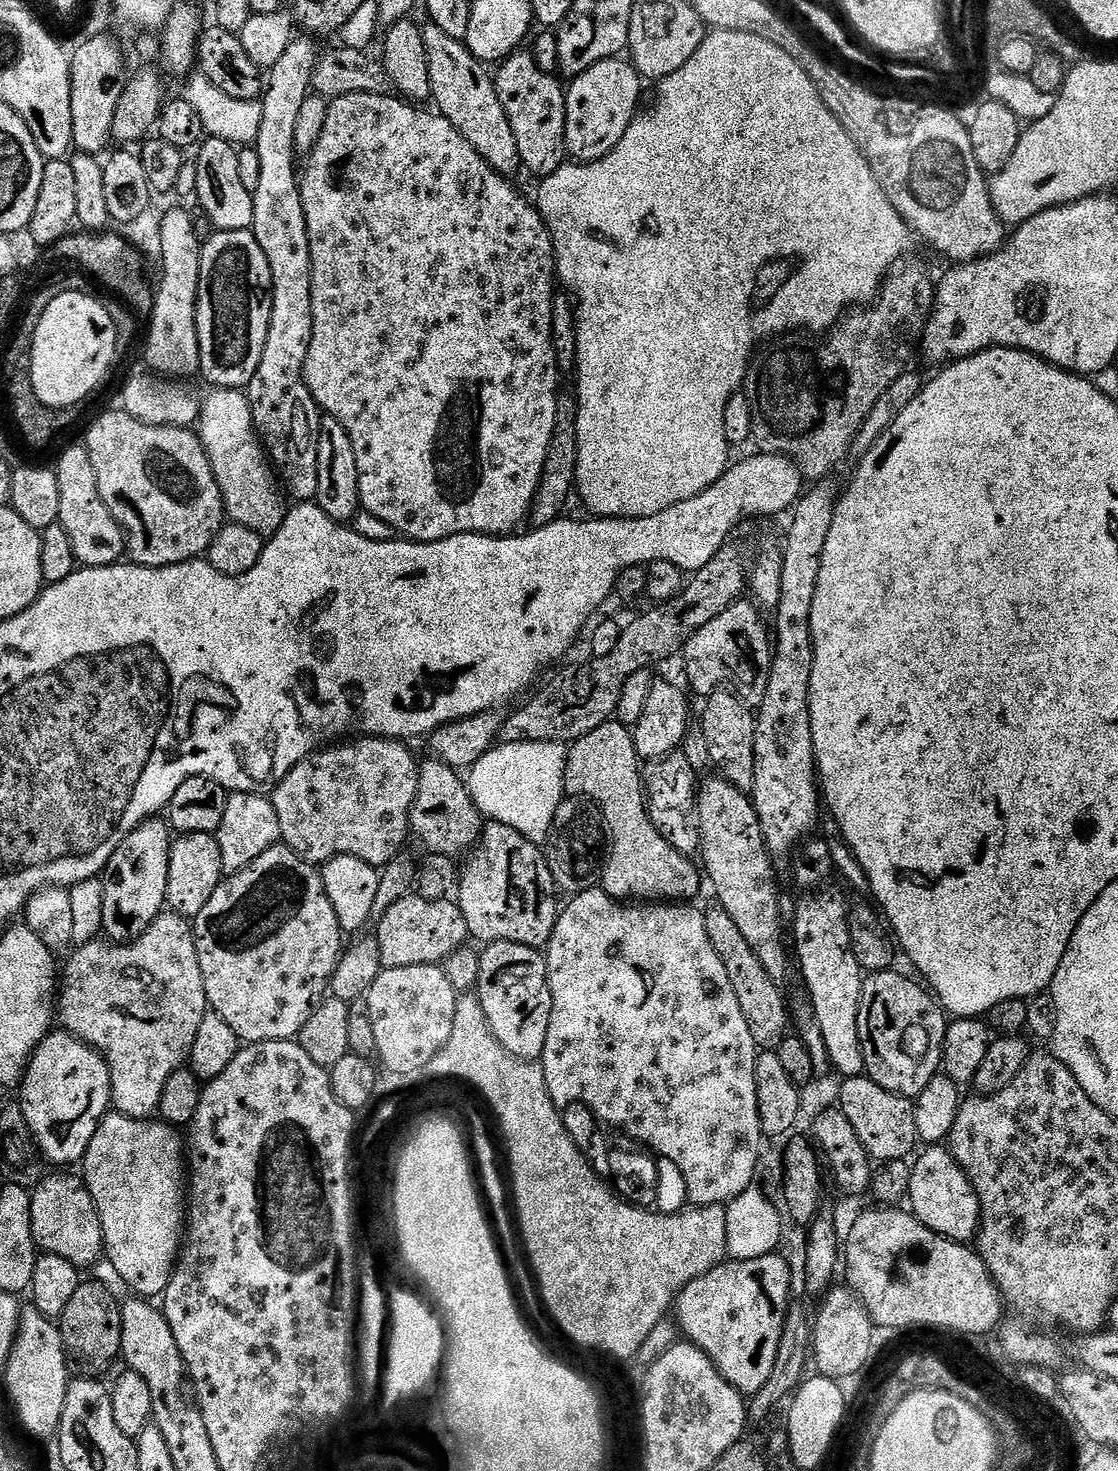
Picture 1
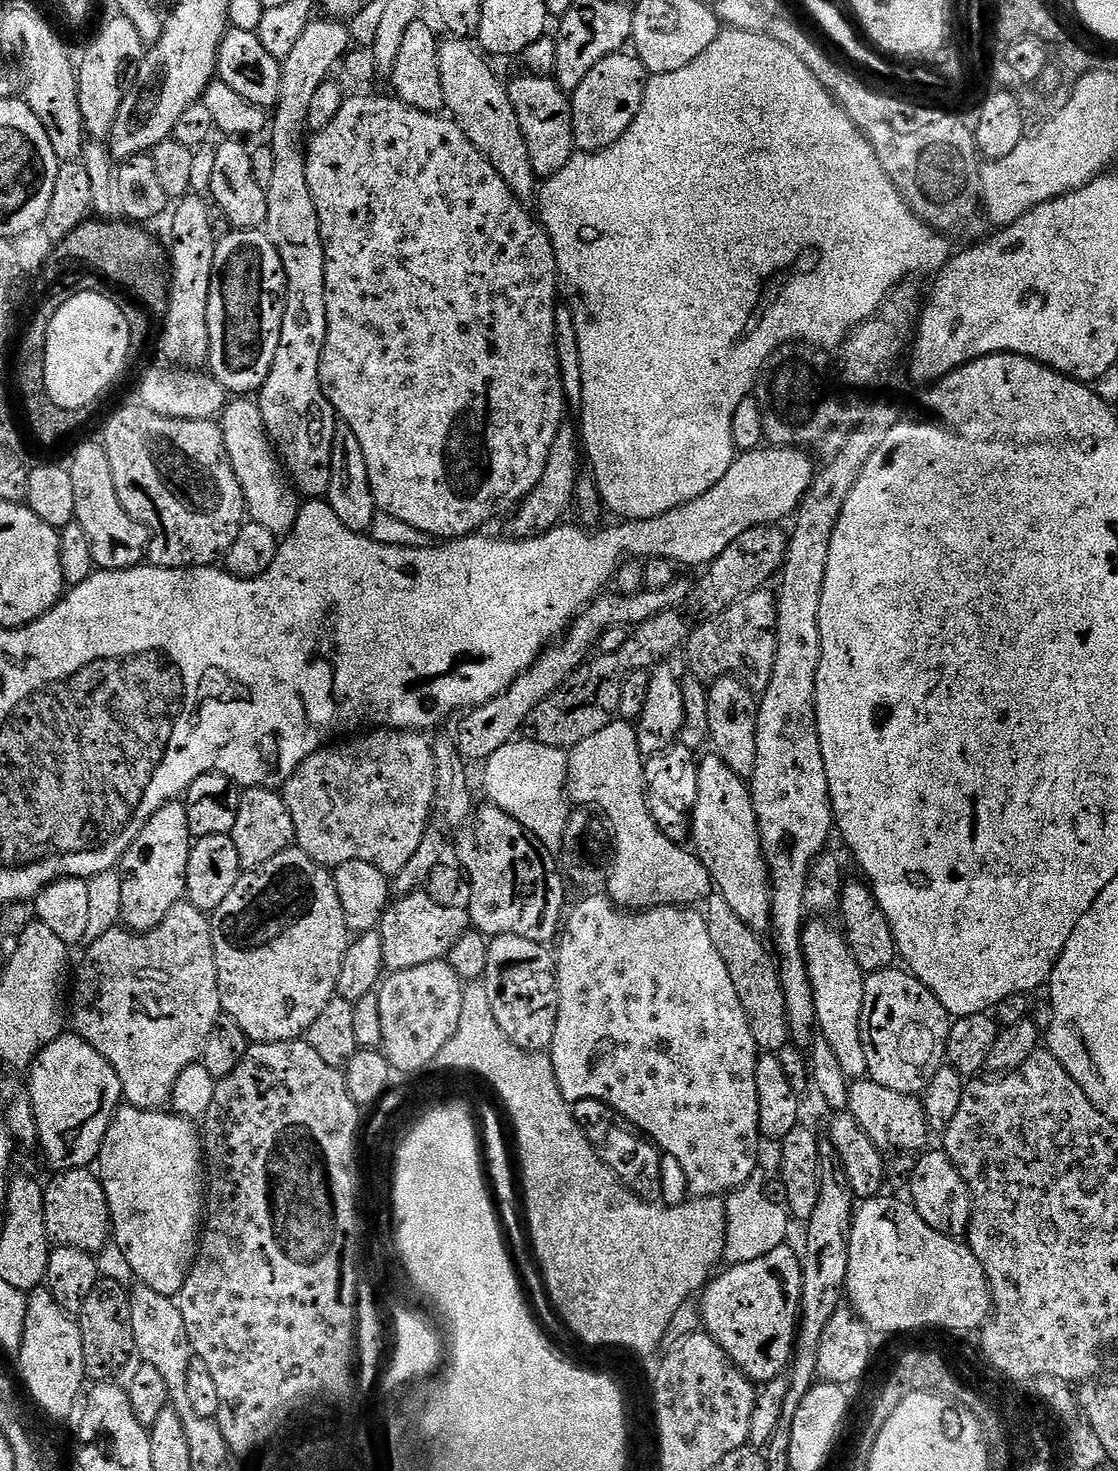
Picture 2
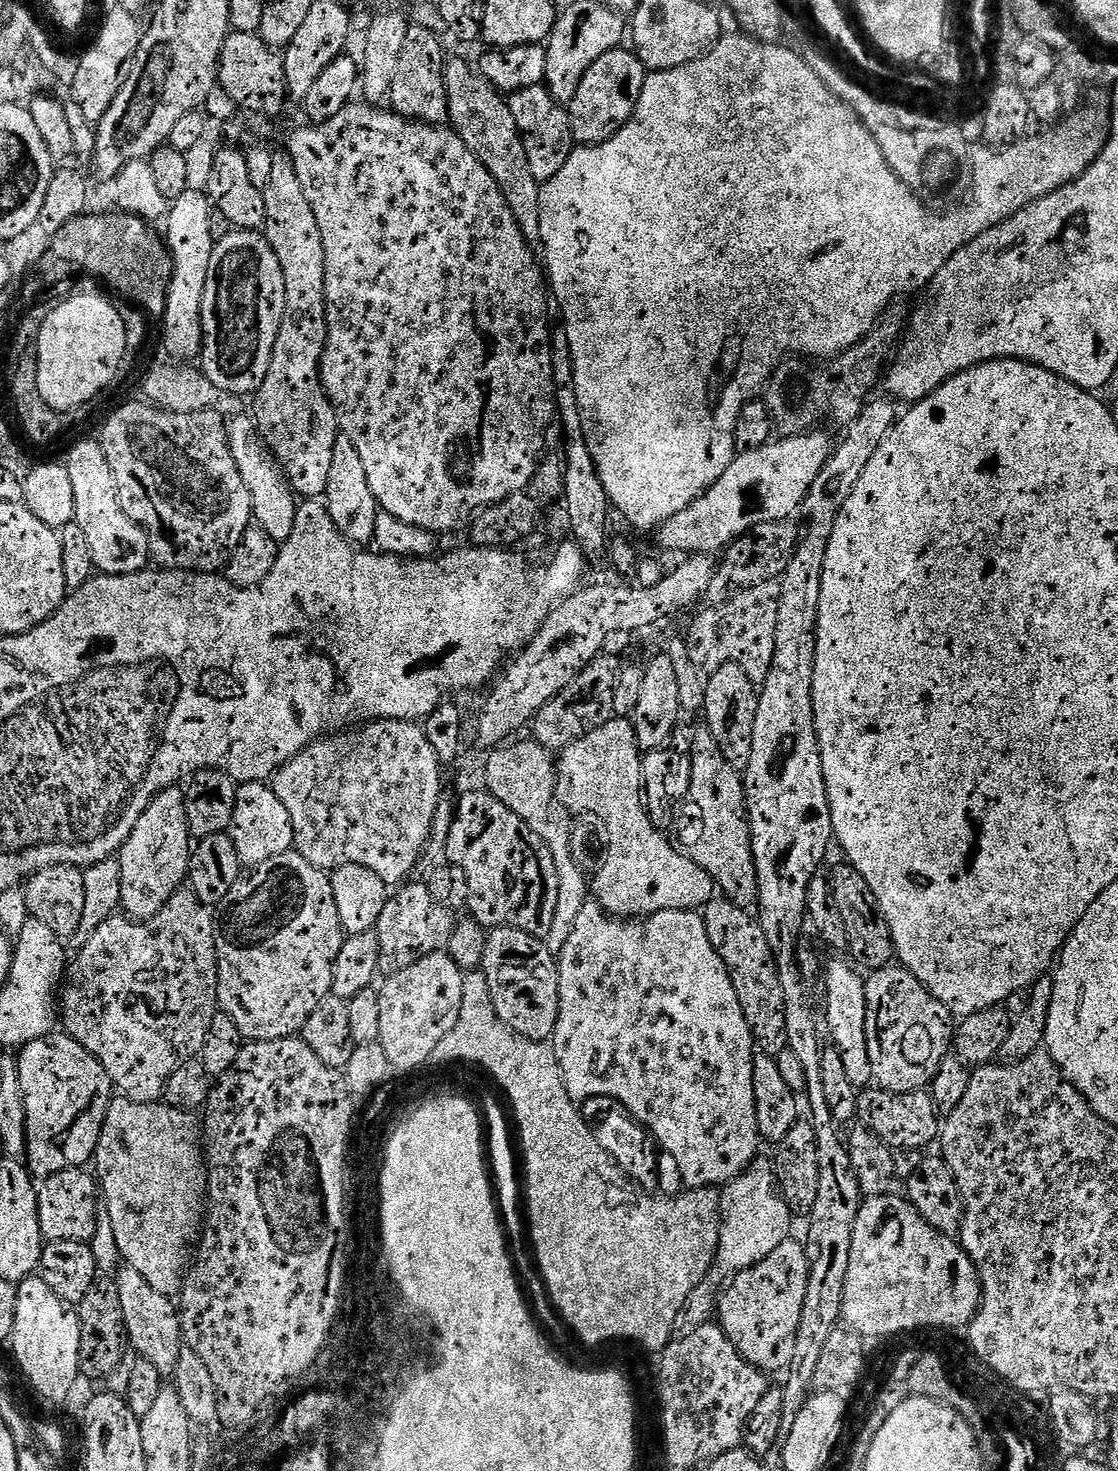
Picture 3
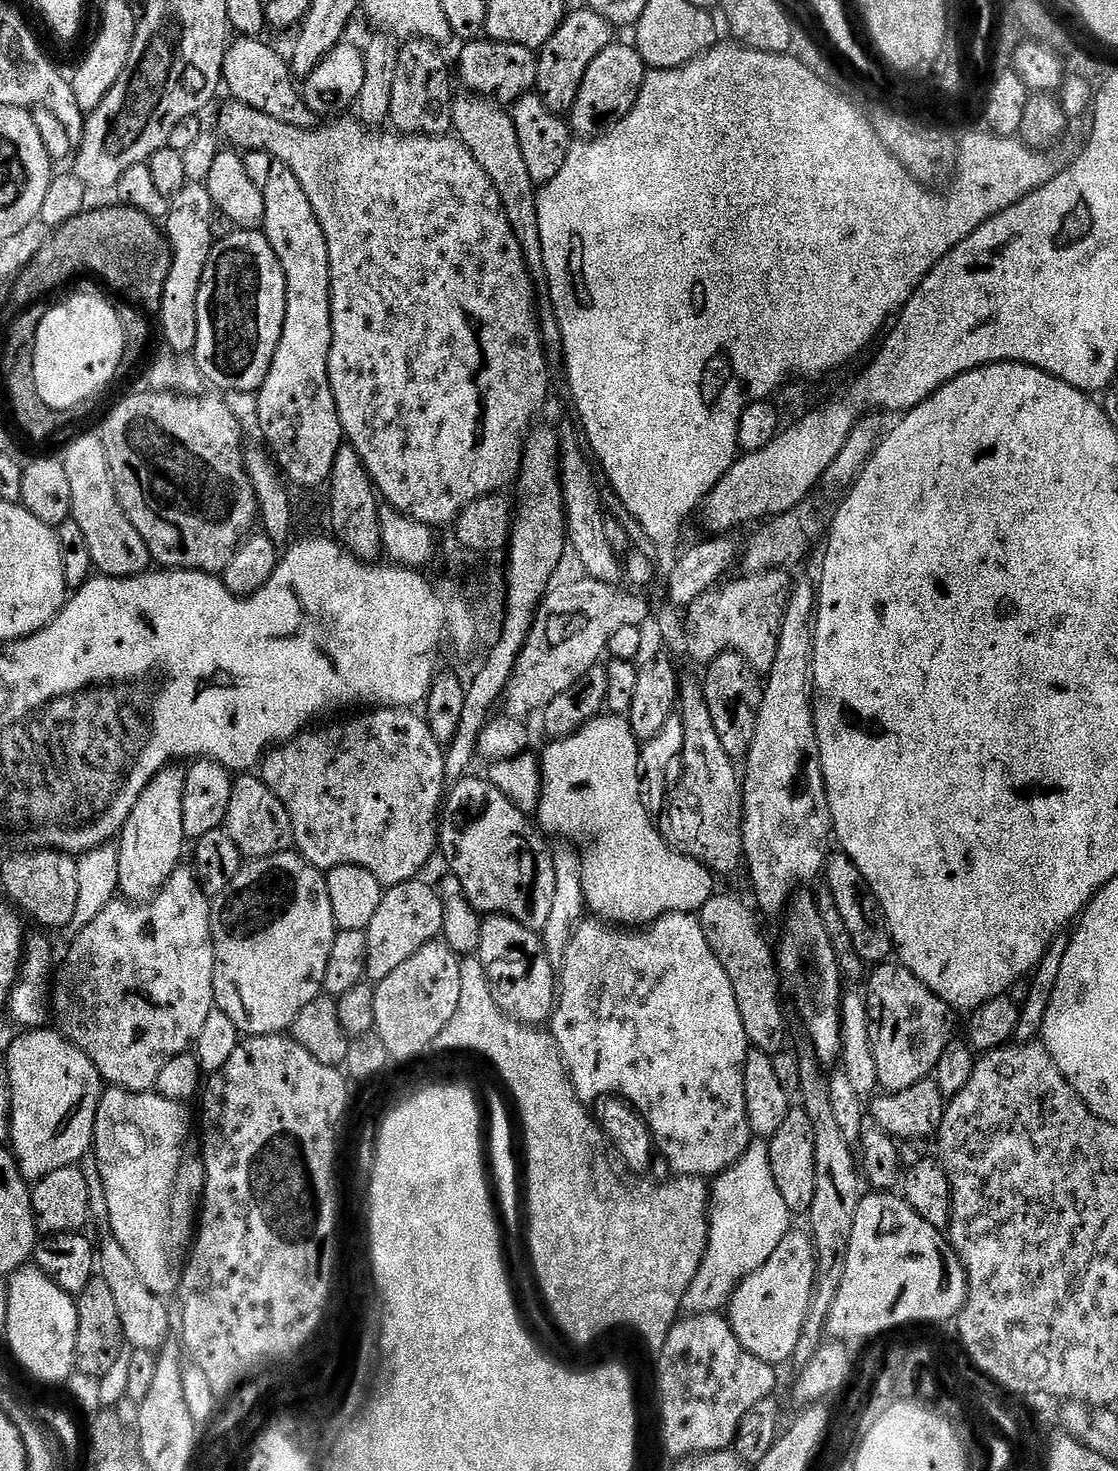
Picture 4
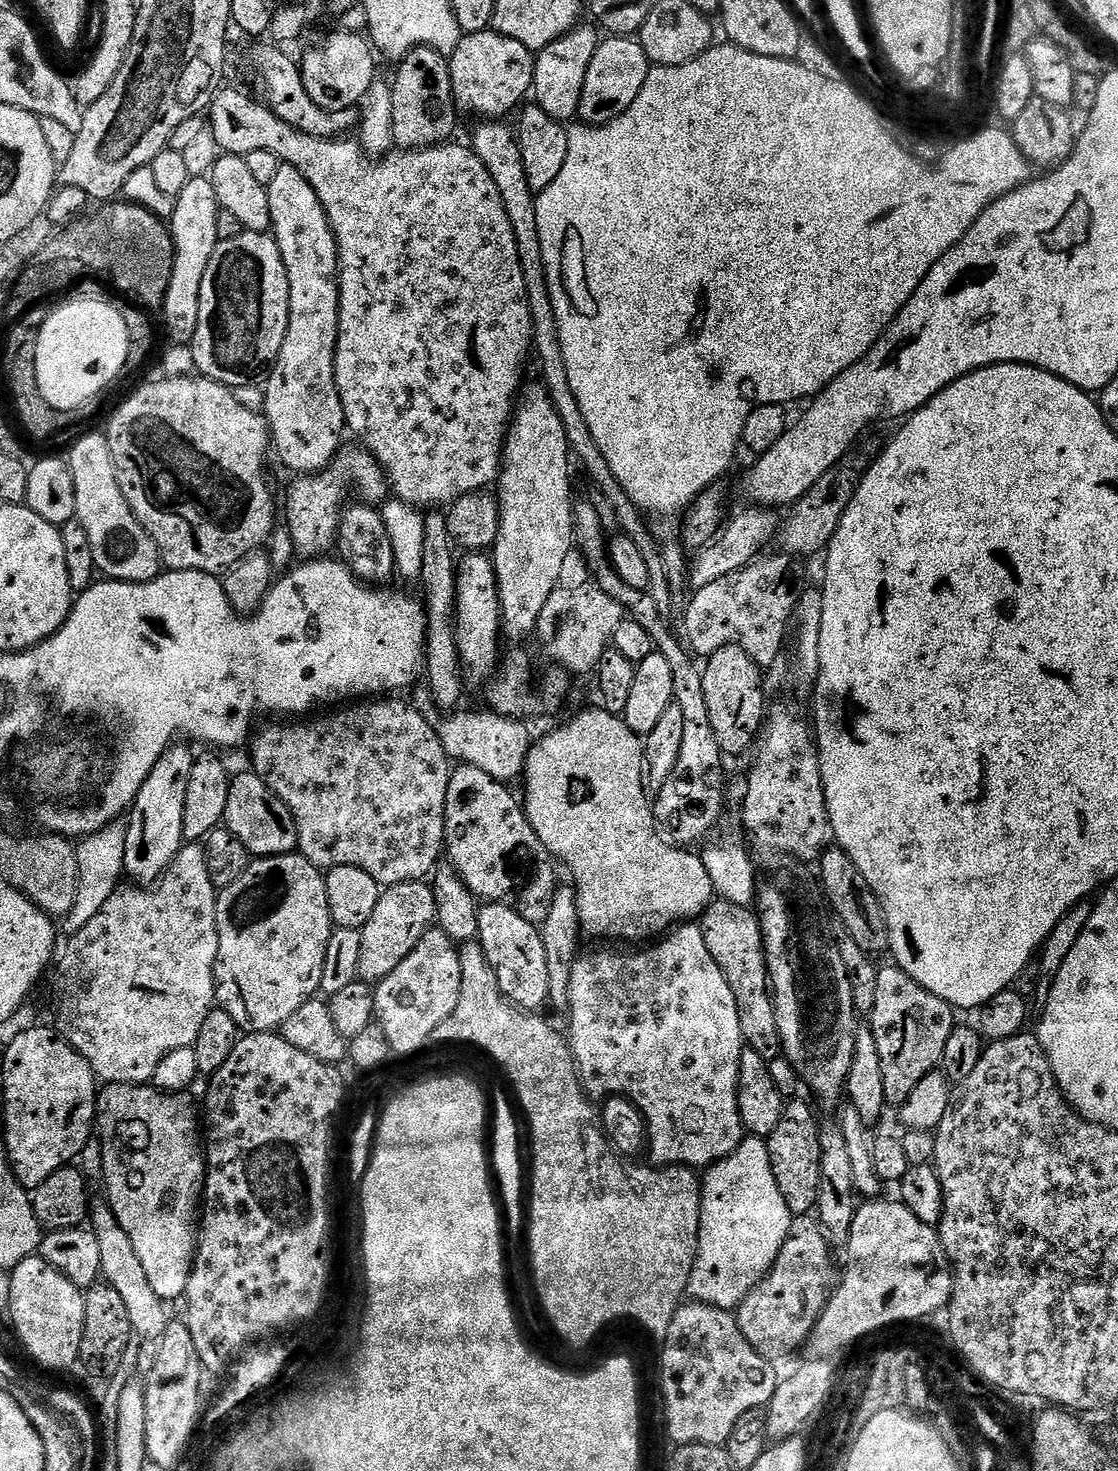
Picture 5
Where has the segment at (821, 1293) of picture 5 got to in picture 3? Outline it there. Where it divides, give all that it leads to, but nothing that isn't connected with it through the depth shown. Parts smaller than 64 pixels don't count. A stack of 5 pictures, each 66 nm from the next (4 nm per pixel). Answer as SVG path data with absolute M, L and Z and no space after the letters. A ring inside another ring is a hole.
M789 1238L770 1258L762 1258L753 1268L735 1273L727 1281L728 1289L719 1293L720 1327L742 1358L765 1374L787 1369L790 1358L794 1358L794 1334L798 1334L798 1318L802 1318L802 1302L806 1302L807 1281L807 1247Z

